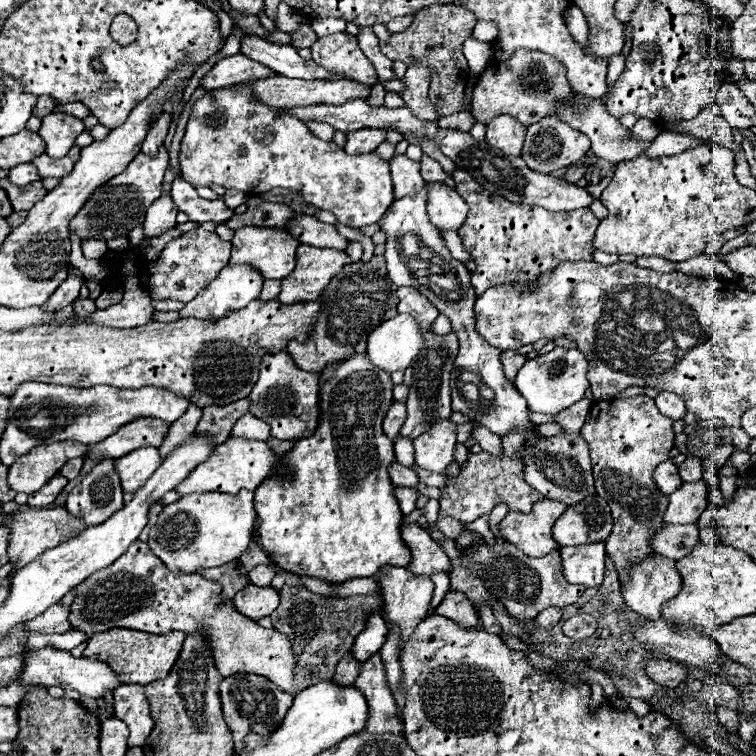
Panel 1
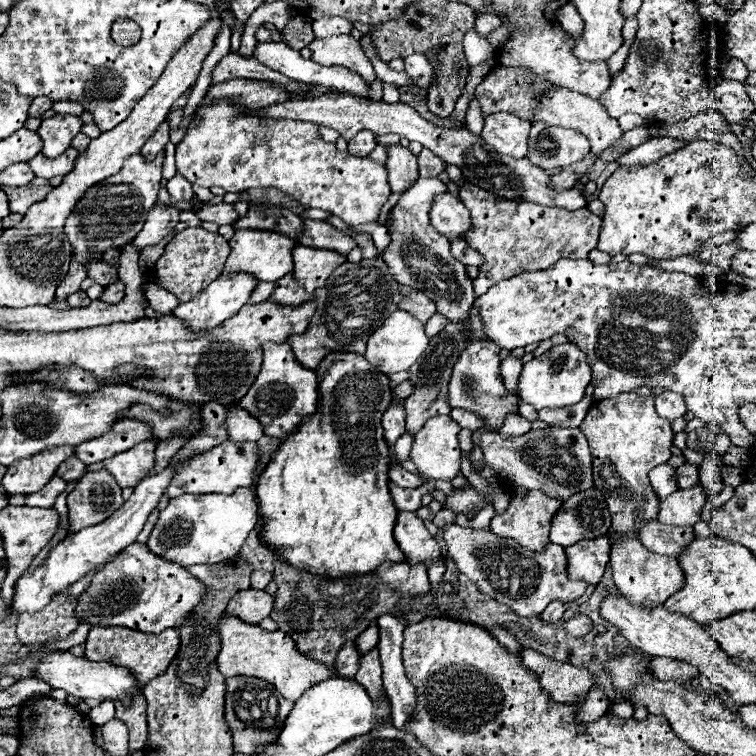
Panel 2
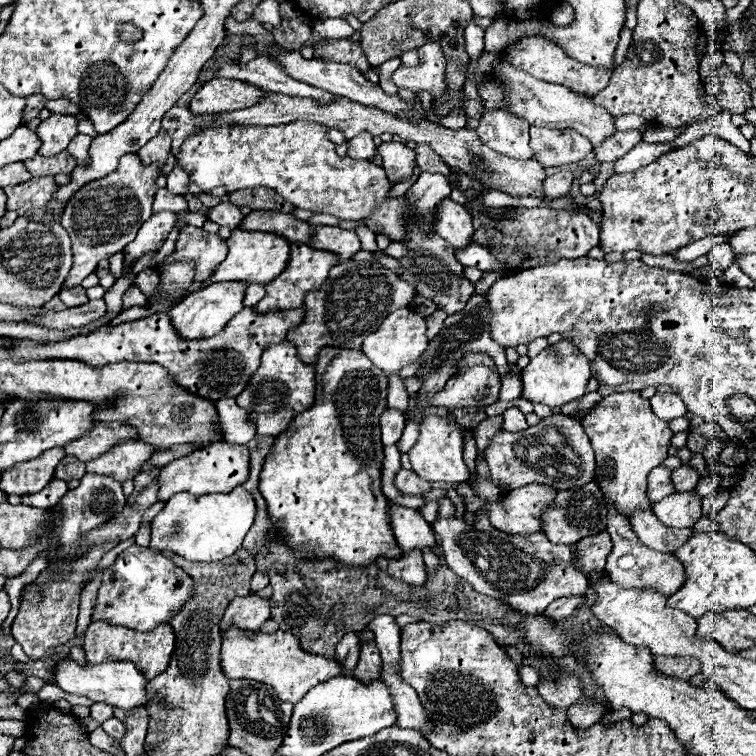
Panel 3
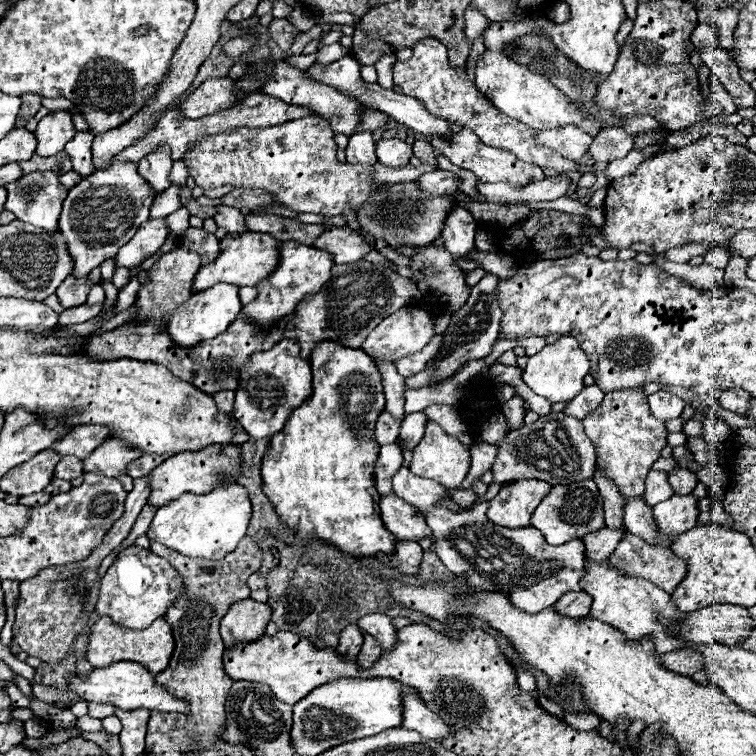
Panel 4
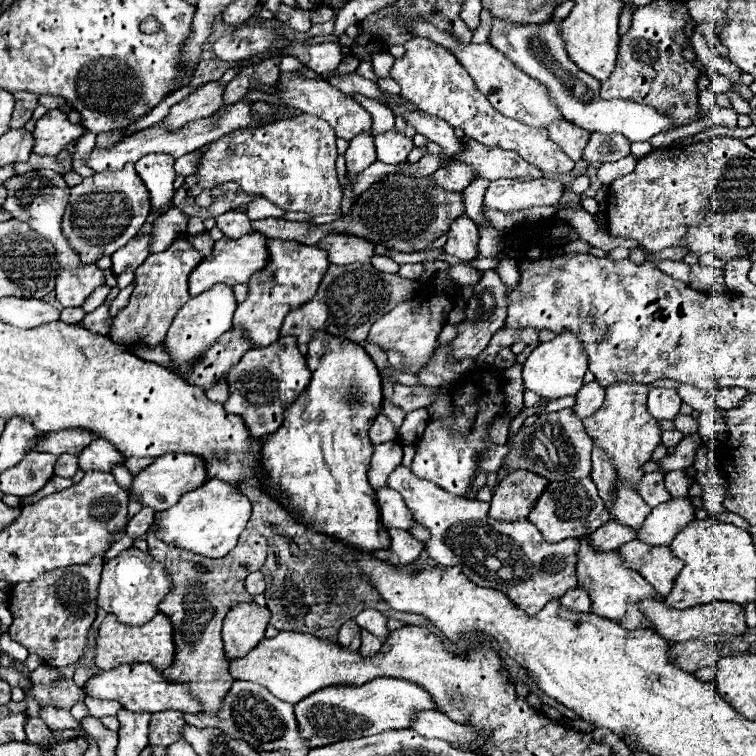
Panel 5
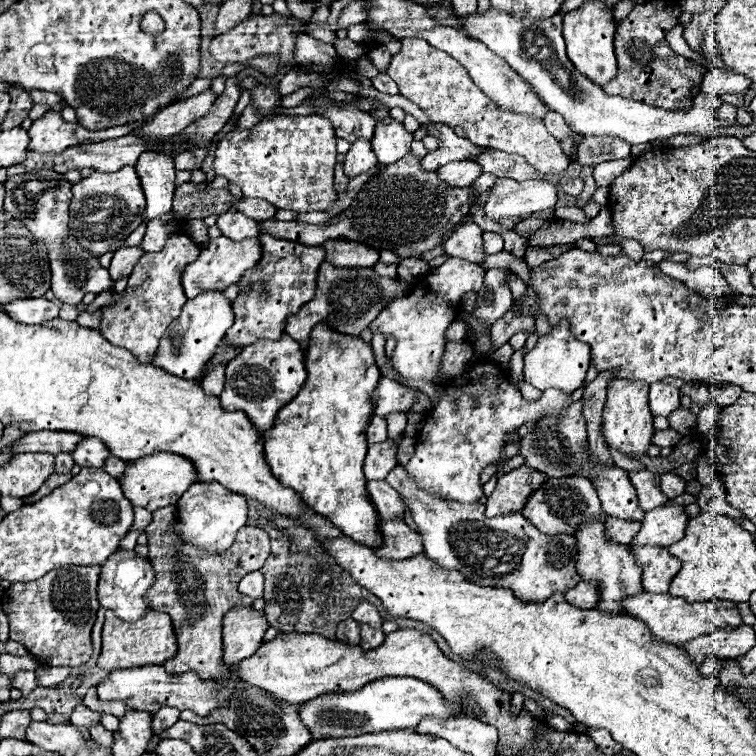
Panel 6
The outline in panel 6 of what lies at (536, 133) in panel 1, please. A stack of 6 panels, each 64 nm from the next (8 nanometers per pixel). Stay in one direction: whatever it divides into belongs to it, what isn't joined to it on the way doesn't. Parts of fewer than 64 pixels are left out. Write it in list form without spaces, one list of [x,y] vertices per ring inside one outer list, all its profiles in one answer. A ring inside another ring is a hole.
[[[548,112],[548,116],[544,118],[544,124],[546,124],[546,128],[548,128],[548,132],[556,138],[556,140],[566,140],[566,138],[574,138],[576,140],[576,144],[580,144],[582,142],[582,134],[578,134],[578,132],[574,132],[574,130],[570,130],[570,126],[564,122],[564,118],[560,116],[560,114],[556,114],[556,112]]]

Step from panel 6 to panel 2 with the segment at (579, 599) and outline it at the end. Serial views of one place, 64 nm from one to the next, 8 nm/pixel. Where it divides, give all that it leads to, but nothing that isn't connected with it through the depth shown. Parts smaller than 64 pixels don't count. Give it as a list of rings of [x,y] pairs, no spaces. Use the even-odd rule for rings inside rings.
[[[554,602],[554,604],[550,604],[550,606],[540,614],[540,620],[554,624],[554,622],[558,622],[558,620],[564,616],[564,612],[566,612],[566,604],[564,604],[564,602]]]

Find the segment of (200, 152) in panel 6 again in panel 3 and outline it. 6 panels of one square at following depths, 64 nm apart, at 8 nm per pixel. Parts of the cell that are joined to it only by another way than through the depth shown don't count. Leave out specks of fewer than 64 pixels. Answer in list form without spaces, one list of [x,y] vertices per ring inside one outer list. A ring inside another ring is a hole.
[[[176,166],[168,176],[168,184],[166,184],[166,188],[172,192],[172,194],[176,194],[176,196],[184,196],[184,194],[188,194],[188,176],[184,174],[184,172],[180,172],[180,168]]]

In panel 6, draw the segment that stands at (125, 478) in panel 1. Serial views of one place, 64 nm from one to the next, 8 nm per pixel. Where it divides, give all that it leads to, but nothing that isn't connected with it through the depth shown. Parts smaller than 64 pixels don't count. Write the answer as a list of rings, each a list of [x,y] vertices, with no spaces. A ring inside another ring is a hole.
[[[86,438],[86,440],[82,440],[82,444],[78,444],[78,448],[72,452],[72,456],[74,456],[74,462],[82,468],[104,468],[106,460],[112,454],[106,448],[106,444],[102,444],[100,440]]]

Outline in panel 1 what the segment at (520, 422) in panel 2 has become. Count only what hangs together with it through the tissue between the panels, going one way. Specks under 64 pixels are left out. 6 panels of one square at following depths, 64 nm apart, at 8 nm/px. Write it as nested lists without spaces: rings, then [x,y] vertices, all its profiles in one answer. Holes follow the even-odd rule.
[[[514,428],[502,438],[502,456],[490,456],[488,452],[472,454],[468,452],[466,462],[460,466],[458,476],[450,476],[440,494],[440,514],[438,520],[450,516],[460,522],[474,522],[480,516],[488,514],[494,506],[506,504],[508,510],[514,512],[530,512],[536,502],[542,500],[542,494],[536,492],[524,479],[524,462],[520,454],[520,446],[527,431]]]

